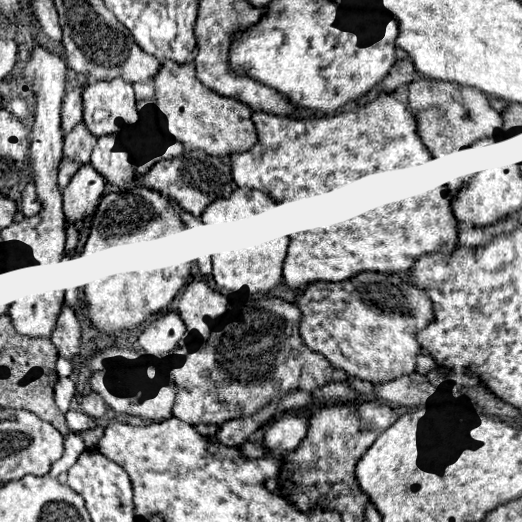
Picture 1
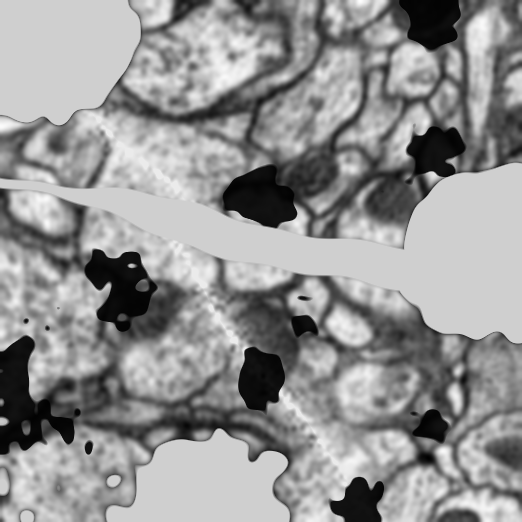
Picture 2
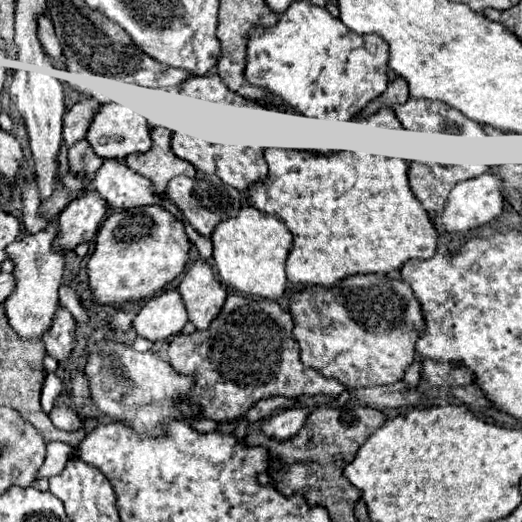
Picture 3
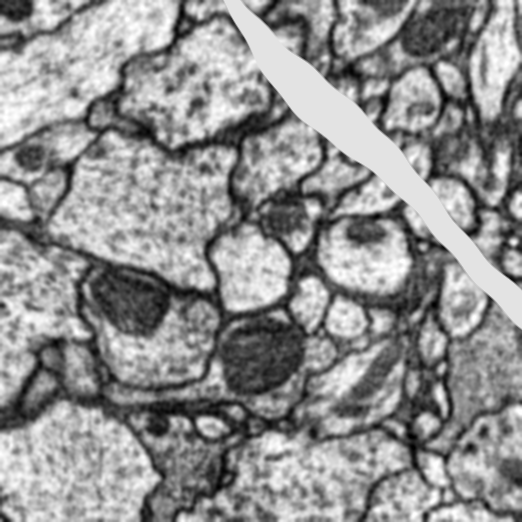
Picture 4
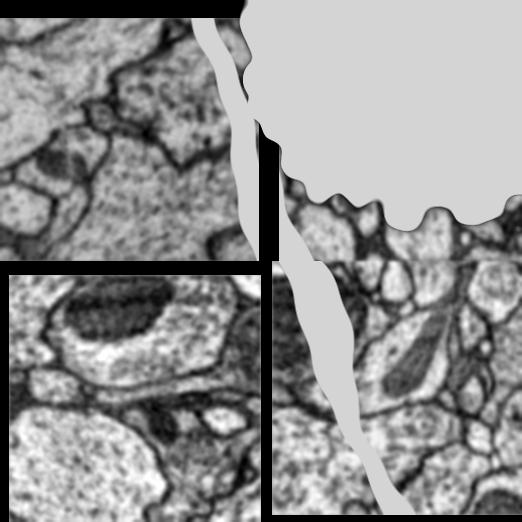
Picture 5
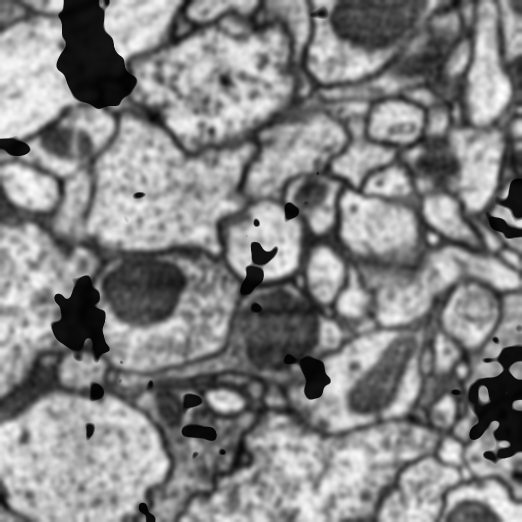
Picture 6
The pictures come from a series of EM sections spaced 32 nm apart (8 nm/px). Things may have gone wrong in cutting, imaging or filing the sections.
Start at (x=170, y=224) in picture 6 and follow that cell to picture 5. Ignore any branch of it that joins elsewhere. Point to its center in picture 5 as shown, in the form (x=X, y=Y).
(x=139, y=217)

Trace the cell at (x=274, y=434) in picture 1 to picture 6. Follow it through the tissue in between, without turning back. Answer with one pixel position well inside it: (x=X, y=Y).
(x=226, y=401)

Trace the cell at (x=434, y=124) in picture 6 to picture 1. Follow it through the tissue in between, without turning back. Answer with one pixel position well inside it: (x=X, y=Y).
(x=78, y=145)

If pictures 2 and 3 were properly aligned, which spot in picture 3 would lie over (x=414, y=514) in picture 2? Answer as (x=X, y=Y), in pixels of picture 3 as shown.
(x=84, y=511)

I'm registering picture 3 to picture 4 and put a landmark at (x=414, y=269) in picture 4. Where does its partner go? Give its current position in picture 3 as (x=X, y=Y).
(x=89, y=273)

